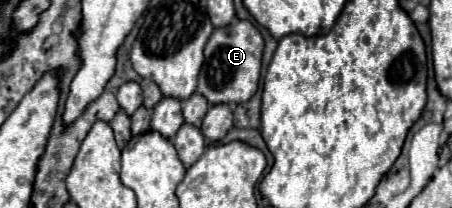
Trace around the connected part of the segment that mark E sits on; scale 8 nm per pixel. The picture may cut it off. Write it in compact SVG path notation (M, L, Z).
M236 20L226 28L216 28L204 48L204 64L198 78L198 94L210 104L240 104L250 100L260 82L264 38L250 20Z

